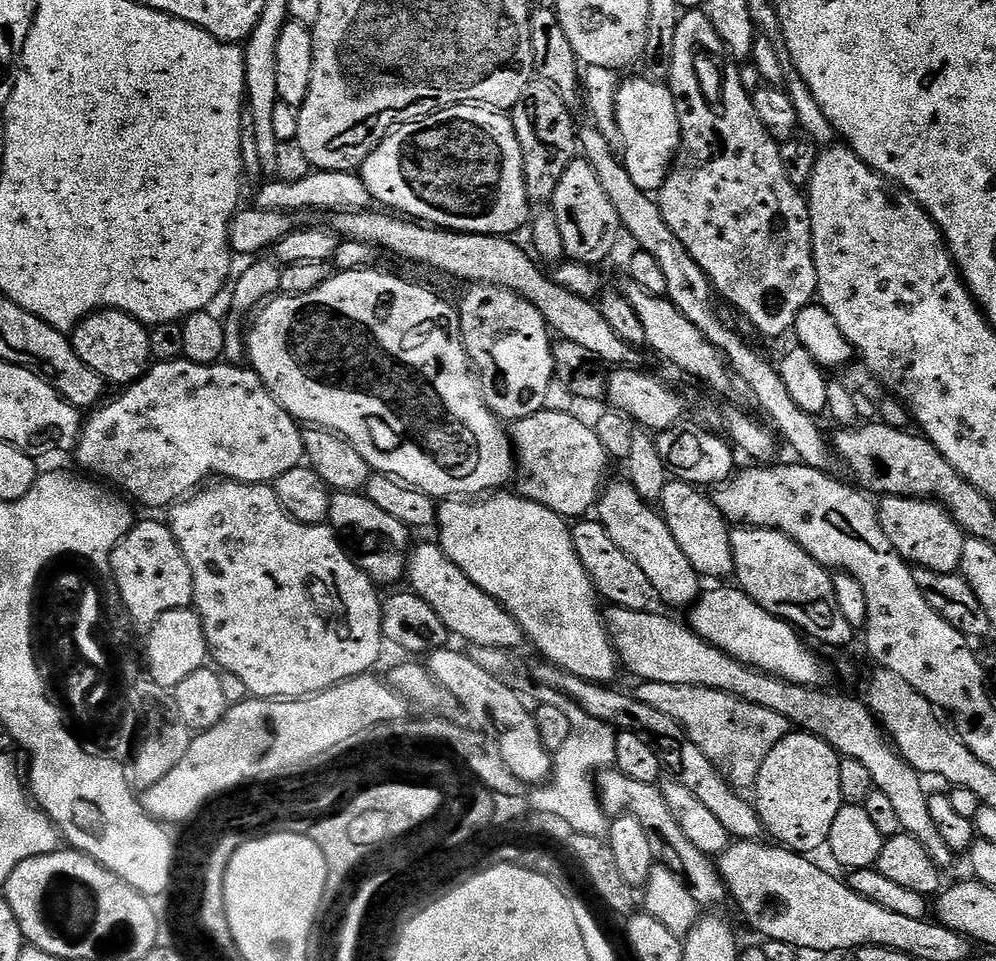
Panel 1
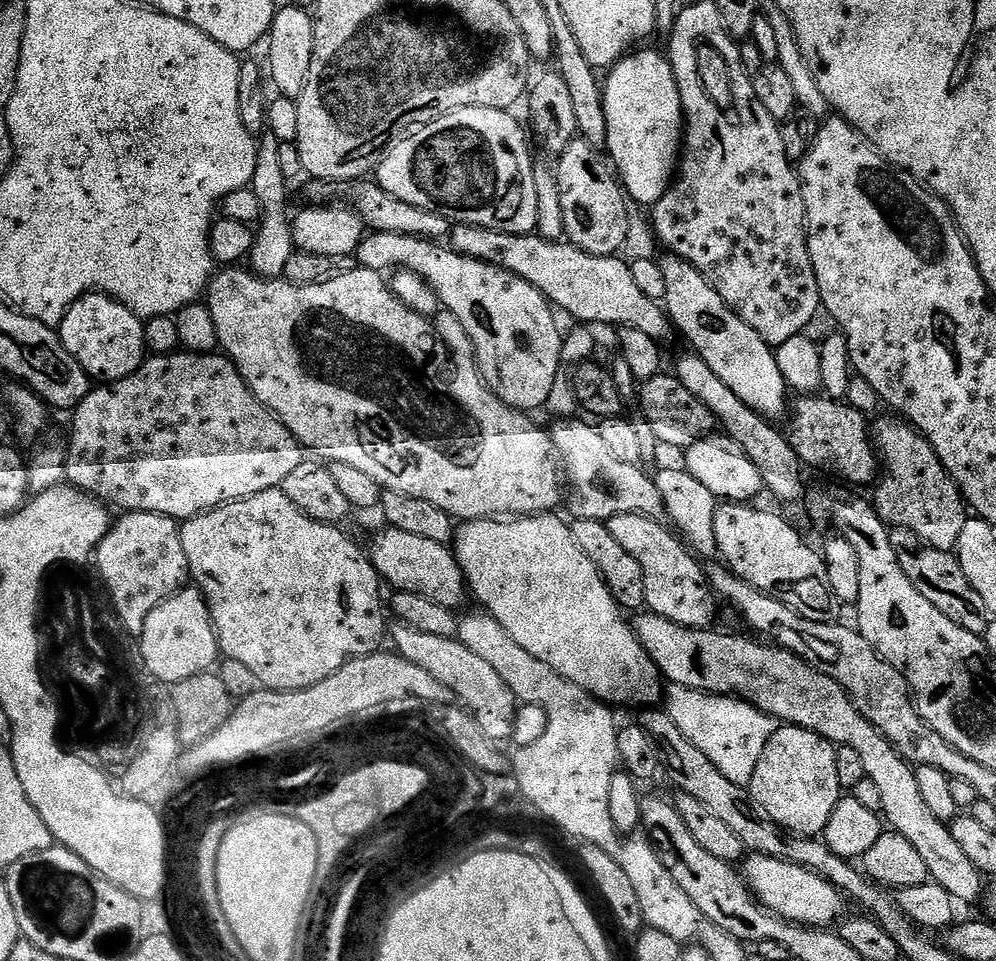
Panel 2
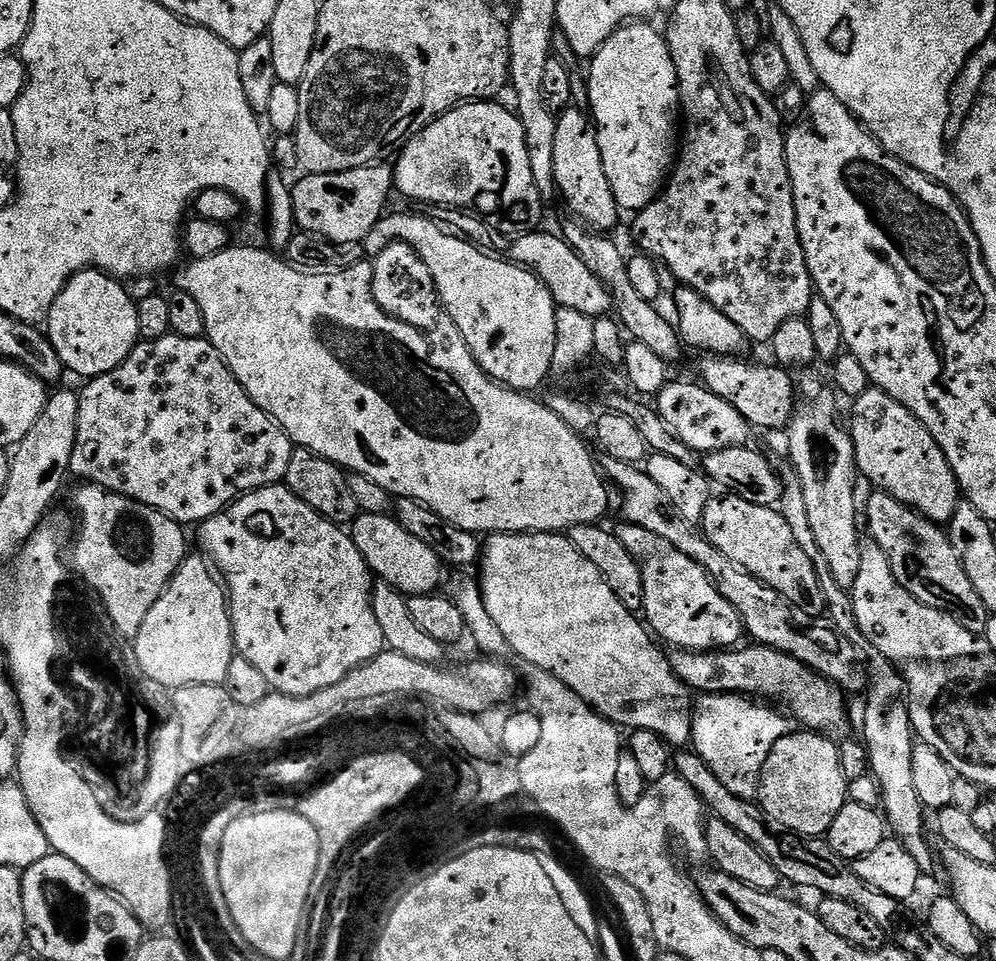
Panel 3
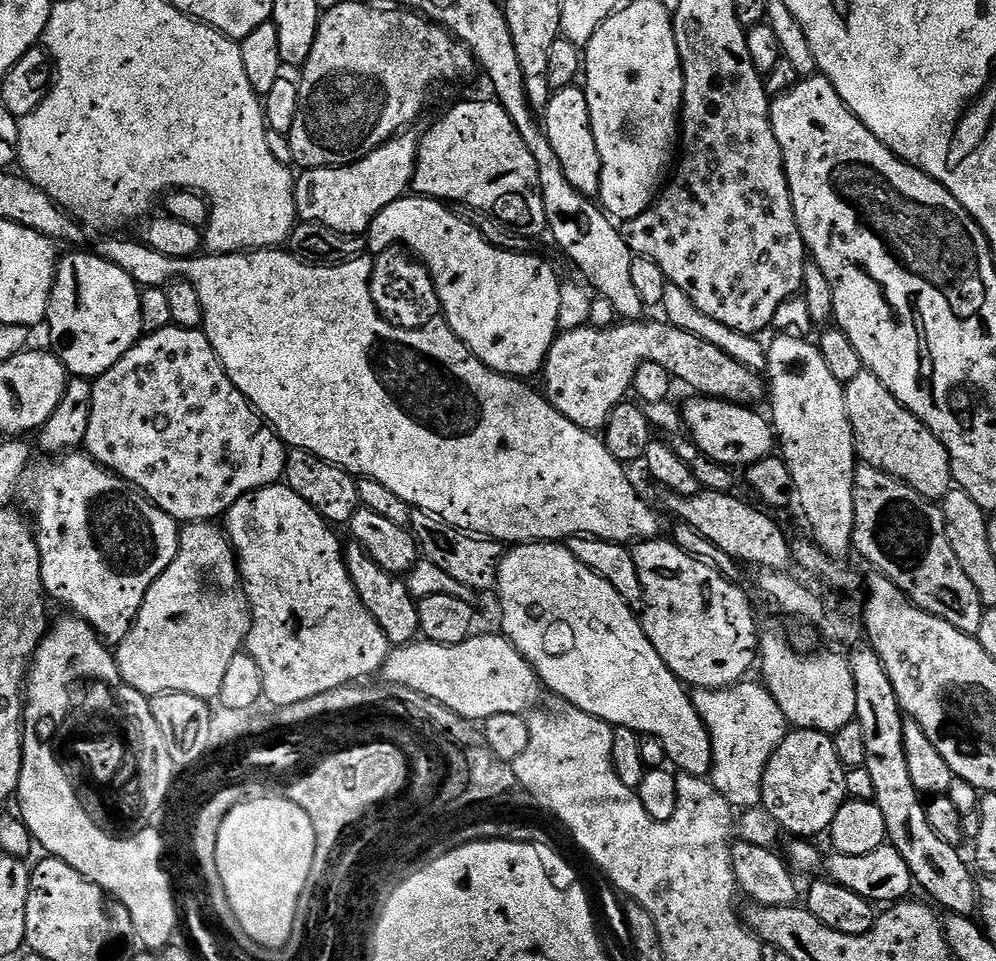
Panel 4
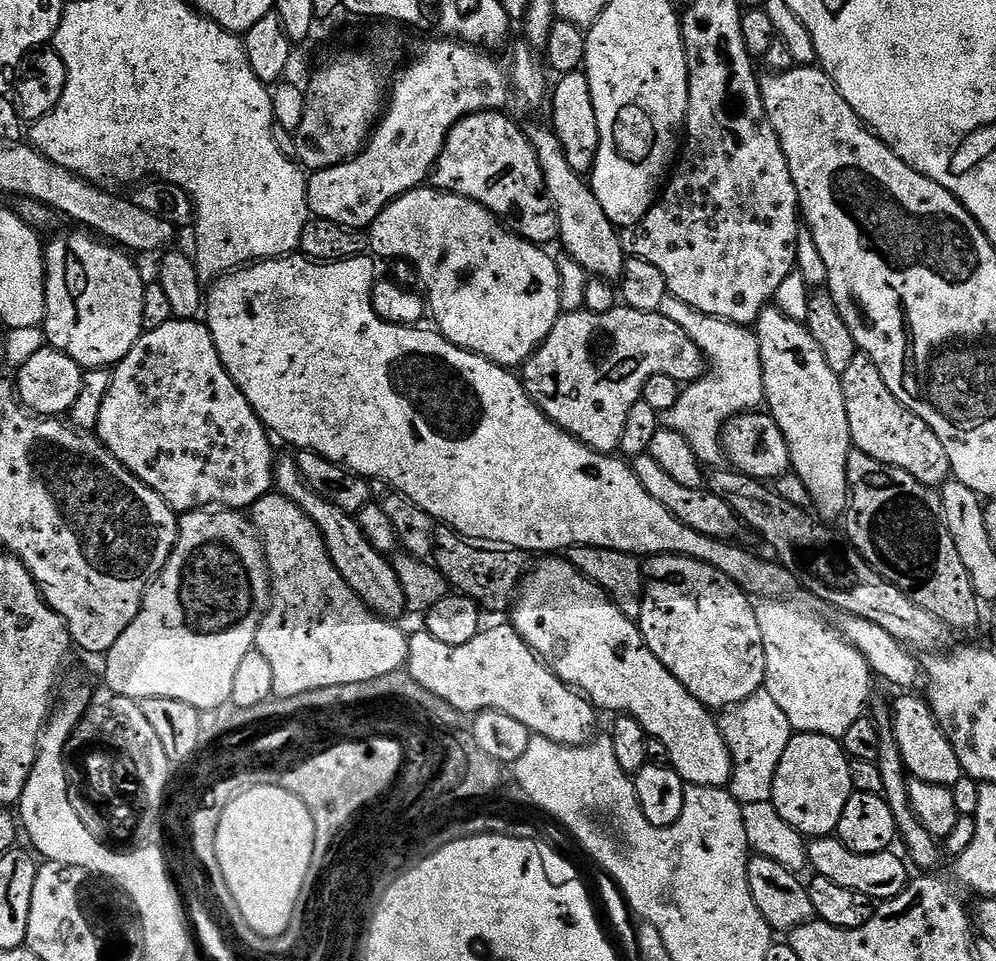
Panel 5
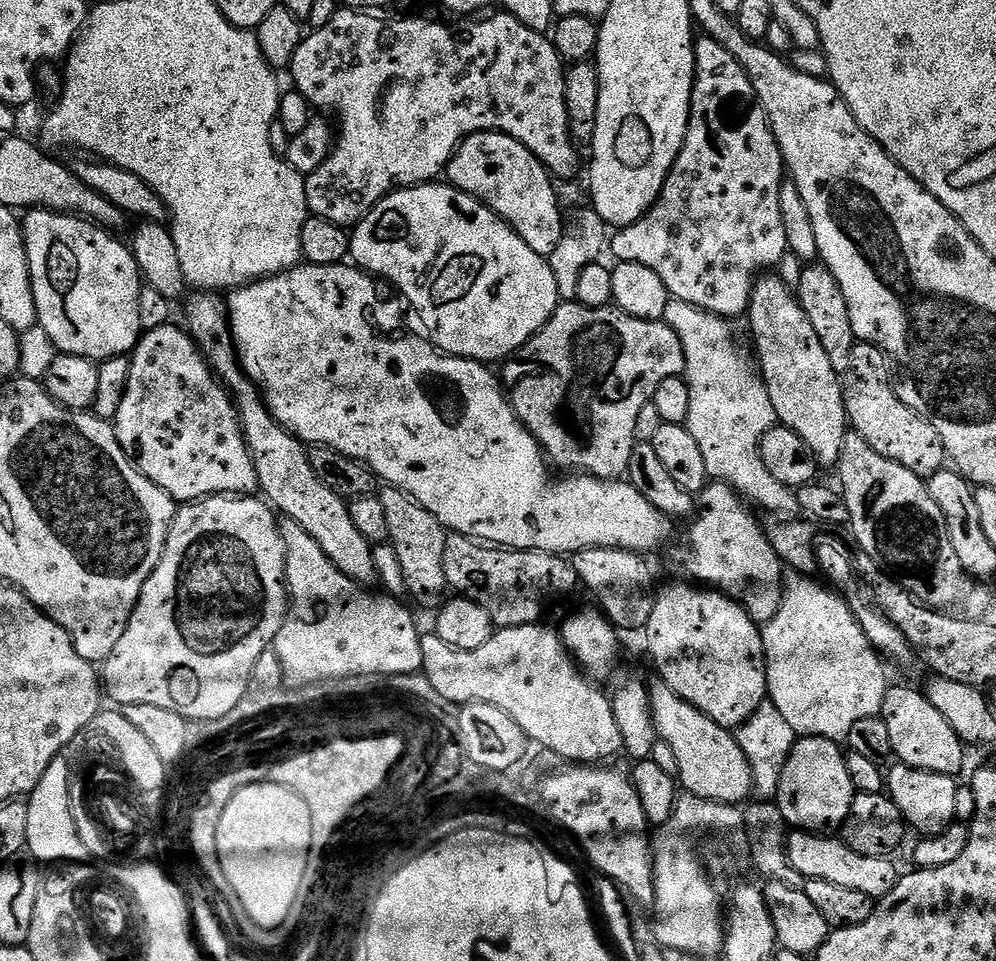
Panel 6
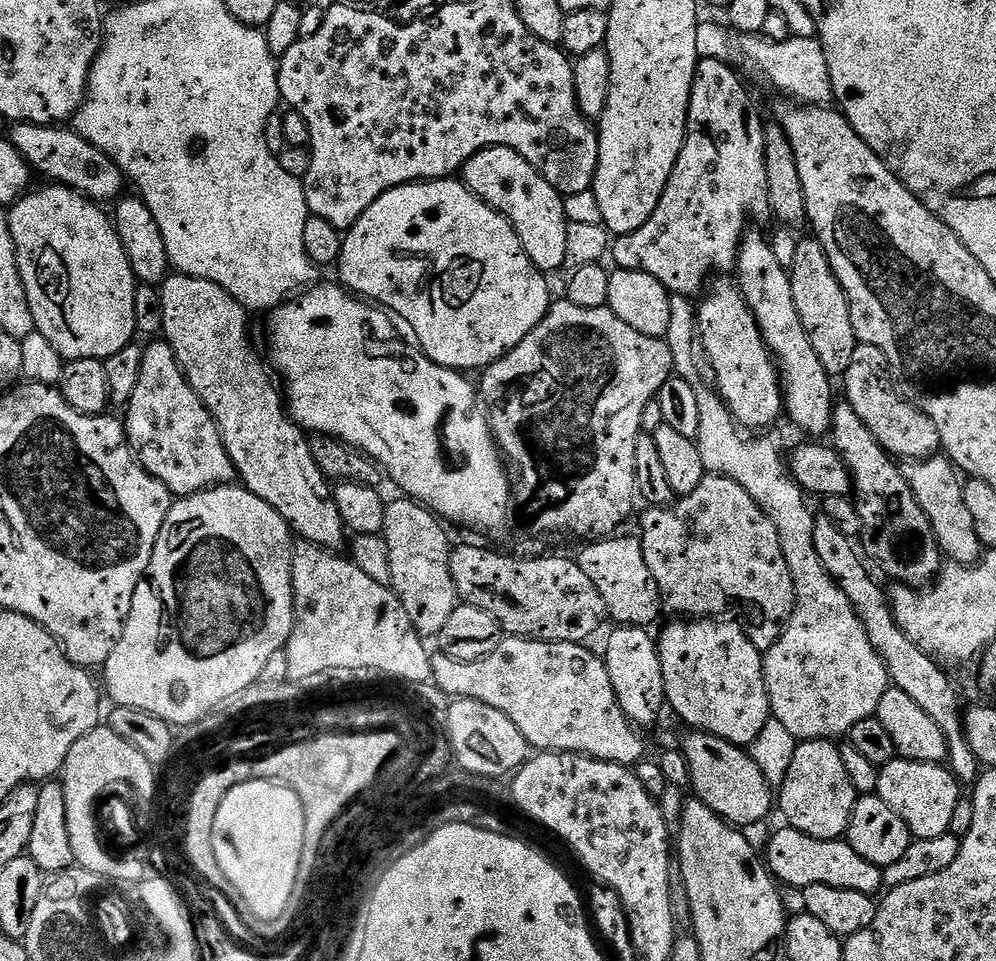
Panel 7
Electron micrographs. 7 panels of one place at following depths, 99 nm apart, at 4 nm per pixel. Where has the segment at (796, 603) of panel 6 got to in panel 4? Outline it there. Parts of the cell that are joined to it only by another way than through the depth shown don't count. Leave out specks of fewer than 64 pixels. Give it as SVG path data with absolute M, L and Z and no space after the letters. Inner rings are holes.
M768 628L759 633L760 638L760 650L758 653L758 672L760 668L760 672L764 677L762 677L762 683L765 688L770 690L770 694L774 698L776 702L778 702L778 706L782 710L785 718L788 719L789 725L793 729L798 728L809 728L810 730L814 730L815 732L827 732L829 734L834 734L838 730L842 730L842 726L846 726L851 722L851 720L857 719L856 715L856 698L855 698L855 682L854 682L854 674L851 672L851 666L849 661L845 659L844 656L831 656L830 653L821 651L819 654L805 654L799 652L794 647L793 641L791 639L788 640L783 636L782 633L779 632L776 628Z

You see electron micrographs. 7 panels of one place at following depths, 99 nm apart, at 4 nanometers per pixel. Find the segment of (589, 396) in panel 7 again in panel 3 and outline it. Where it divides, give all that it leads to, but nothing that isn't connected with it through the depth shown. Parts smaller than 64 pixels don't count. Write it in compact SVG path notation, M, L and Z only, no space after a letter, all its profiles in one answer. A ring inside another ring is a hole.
M704 354L700 359L700 376L704 387L709 388L718 398L726 398L742 418L746 418L753 429L787 429L792 422L798 403L798 384L787 367L772 364L751 364L745 358L714 356Z

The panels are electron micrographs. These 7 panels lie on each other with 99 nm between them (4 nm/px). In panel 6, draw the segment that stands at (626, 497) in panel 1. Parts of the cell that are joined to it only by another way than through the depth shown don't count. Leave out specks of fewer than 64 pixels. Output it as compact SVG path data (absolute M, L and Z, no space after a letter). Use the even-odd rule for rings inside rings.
M668 584L655 593L652 613L648 624L642 630L642 636L648 639L648 652L660 671L659 679L678 698L690 702L706 718L718 722L718 726L735 730L742 727L760 704L765 703L768 695L768 675L764 669L764 634L761 625L752 620L750 614L736 600L732 600L721 591L708 586L686 584Z

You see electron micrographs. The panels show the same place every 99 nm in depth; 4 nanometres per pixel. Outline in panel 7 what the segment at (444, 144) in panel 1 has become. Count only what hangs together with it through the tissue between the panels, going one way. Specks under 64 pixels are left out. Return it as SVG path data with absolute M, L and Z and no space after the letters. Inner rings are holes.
M502 146L484 148L464 163L462 182L478 199L511 222L537 273L549 274L565 267L570 221L570 216L564 213L565 197L556 192L554 186L550 186L550 182L546 182L546 178L542 178L526 158L522 158L522 154Z

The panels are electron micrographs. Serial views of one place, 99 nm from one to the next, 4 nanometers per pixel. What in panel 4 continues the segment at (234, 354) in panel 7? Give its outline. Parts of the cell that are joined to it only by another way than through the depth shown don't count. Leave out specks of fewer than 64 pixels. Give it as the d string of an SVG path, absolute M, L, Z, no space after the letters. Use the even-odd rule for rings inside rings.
M355 542L345 547L344 561L347 572L367 612L379 622L380 629L386 634L391 645L398 646L413 643L419 635L417 601L411 595L407 583L397 575L382 570L363 547Z

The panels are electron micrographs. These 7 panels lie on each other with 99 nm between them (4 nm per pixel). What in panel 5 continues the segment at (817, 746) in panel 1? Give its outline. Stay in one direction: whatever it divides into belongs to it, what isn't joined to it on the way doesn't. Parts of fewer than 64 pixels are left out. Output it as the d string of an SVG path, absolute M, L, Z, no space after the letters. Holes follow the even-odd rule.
M796 732L782 754L782 762L778 762L778 770L774 774L771 803L778 814L803 837L828 838L835 833L838 818L842 818L842 810L846 810L846 802L853 791L850 782L850 758L844 752L843 743L835 736Z

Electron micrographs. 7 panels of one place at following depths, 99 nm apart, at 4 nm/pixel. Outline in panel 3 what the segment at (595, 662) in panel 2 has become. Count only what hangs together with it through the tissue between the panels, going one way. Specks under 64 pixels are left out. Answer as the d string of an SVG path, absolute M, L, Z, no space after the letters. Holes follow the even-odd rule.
M497 532L489 535L483 541L482 555L478 561L479 568L478 581L481 594L484 596L487 613L493 618L499 630L502 630L509 649L513 653L516 651L523 659L522 661L525 665L533 664L535 667L556 676L570 690L574 690L576 694L580 695L596 712L599 712L601 716L606 717L607 720L612 721L613 724L619 726L621 729L635 730L645 728L646 730L654 730L654 734L662 737L669 746L684 746L691 741L694 700L690 695L689 689L685 688L684 683L674 674L671 659L666 655L666 652L664 656L663 650L665 651L665 649L653 639L649 629L637 619L634 613L626 606L622 606L622 602L618 602L618 594L614 594L614 590L610 590L606 578L602 578L602 574L598 574L598 566L594 566L594 562L590 562L590 558L586 558L581 554L568 541L567 535L554 532Z

